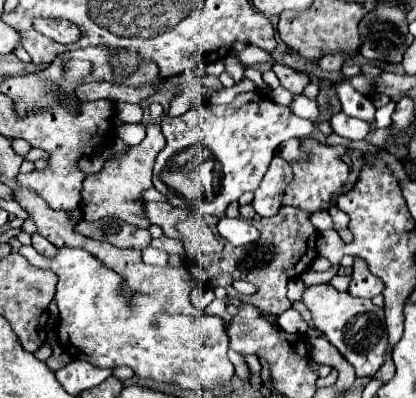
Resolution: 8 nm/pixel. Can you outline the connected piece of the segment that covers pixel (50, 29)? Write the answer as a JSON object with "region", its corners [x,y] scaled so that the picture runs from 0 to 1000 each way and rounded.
{"region":[[[84,45],[79,70],[89,80],[127,95],[132,106],[147,106],[147,111],[185,106],[190,90],[195,90],[190,70],[180,70],[180,60],[171,60],[166,50],[99,50],[99,45]]]}

